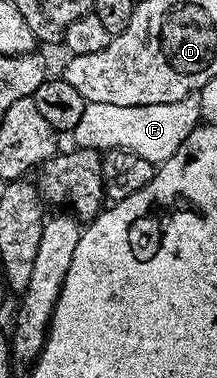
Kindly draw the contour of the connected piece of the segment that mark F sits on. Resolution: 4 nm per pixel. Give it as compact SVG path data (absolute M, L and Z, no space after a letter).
M200 96L184 97L175 103L159 103L158 105L136 105L135 107L115 107L115 103L88 103L77 126L71 130L73 145L78 149L96 149L98 151L126 150L147 159L151 164L160 166L161 162L171 159L175 151L191 135L201 121Z

